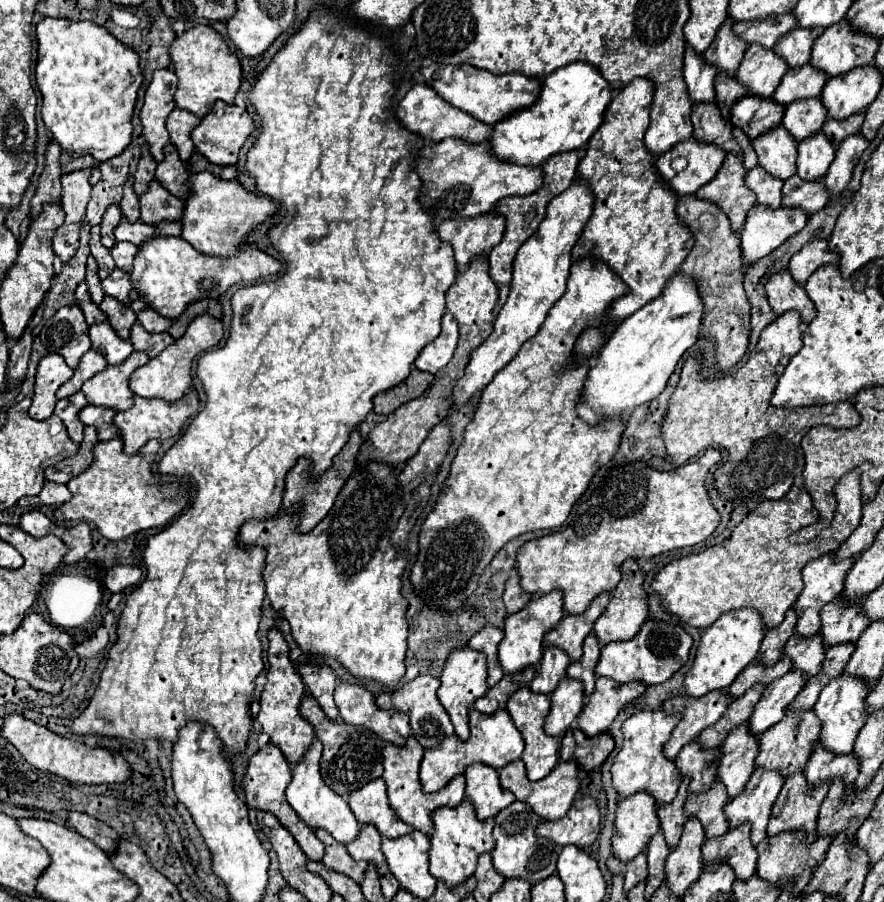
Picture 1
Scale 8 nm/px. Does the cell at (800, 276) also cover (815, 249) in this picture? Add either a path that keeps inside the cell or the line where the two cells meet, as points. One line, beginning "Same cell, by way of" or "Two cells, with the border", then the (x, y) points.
Same cell, by way of (800, 268)

